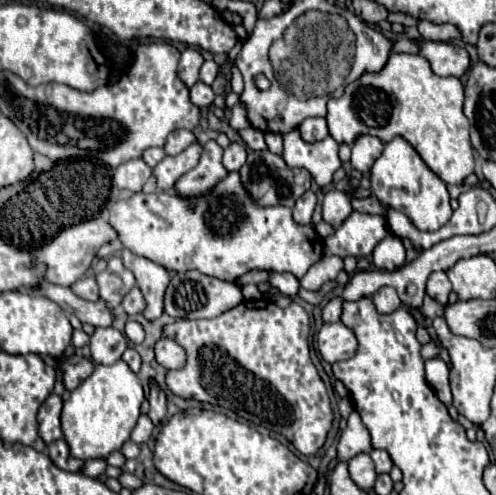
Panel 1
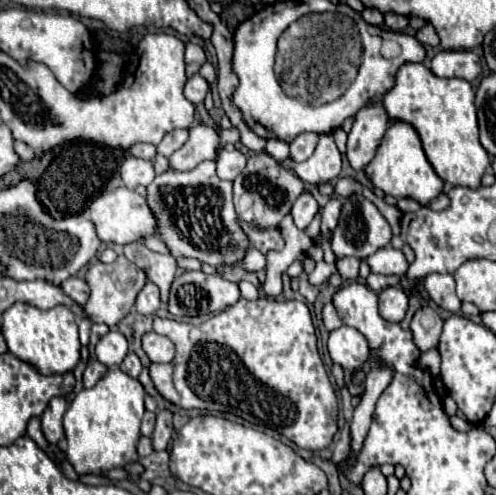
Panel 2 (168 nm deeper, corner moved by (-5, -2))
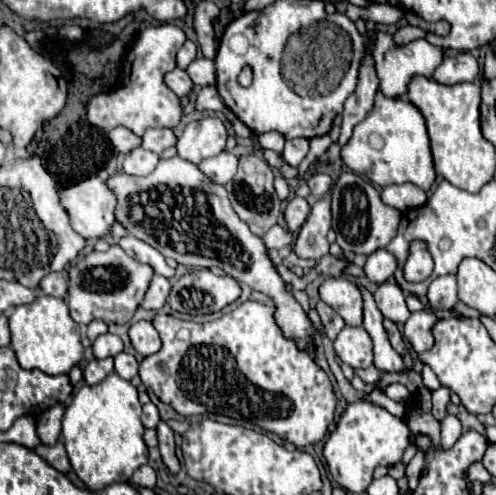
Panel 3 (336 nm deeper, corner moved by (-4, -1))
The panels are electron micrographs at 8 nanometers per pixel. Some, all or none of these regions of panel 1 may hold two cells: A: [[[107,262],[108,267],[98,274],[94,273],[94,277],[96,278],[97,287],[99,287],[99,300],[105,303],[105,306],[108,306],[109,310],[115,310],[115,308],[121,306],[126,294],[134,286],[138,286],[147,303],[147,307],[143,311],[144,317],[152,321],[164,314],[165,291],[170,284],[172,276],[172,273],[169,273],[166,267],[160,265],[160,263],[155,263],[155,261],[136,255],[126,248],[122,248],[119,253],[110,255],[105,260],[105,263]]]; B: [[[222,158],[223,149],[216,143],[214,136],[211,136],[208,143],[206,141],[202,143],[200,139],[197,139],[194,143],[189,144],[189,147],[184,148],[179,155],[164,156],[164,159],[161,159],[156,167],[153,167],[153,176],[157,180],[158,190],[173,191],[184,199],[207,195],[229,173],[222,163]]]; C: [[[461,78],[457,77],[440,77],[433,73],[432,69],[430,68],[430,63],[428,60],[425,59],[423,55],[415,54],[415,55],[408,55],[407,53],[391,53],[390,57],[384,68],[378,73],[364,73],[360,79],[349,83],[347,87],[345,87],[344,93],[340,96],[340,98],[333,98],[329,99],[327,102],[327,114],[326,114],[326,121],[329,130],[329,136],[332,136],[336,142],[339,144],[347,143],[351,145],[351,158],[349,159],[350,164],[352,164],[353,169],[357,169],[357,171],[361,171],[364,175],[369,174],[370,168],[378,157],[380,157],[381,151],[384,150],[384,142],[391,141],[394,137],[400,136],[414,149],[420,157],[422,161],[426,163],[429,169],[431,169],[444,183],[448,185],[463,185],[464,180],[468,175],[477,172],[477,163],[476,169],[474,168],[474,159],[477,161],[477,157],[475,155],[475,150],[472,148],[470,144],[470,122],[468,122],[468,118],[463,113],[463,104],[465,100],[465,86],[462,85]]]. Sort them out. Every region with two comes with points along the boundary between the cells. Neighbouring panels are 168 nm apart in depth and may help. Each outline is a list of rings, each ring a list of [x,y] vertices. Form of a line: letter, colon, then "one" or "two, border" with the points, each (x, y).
A: two, border (119, 252), (122, 263), (132, 273), (137, 285)
B: two, border (203, 143), (198, 161), (173, 184), (172, 190)
C: two, border (383, 142), (373, 134), (363, 133), (359, 134), (351, 144)

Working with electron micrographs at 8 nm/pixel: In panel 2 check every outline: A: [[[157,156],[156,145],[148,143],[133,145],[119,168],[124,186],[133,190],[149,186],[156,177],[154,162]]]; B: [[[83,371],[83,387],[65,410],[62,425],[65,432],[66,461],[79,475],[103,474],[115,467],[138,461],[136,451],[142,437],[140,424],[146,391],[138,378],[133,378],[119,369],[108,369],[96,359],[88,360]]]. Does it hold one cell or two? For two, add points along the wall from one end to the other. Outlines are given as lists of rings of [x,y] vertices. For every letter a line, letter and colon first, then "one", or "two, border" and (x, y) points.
A: two, border (128, 154), (141, 158), (153, 162)
B: two, border (108, 369), (92, 386), (85, 388)

